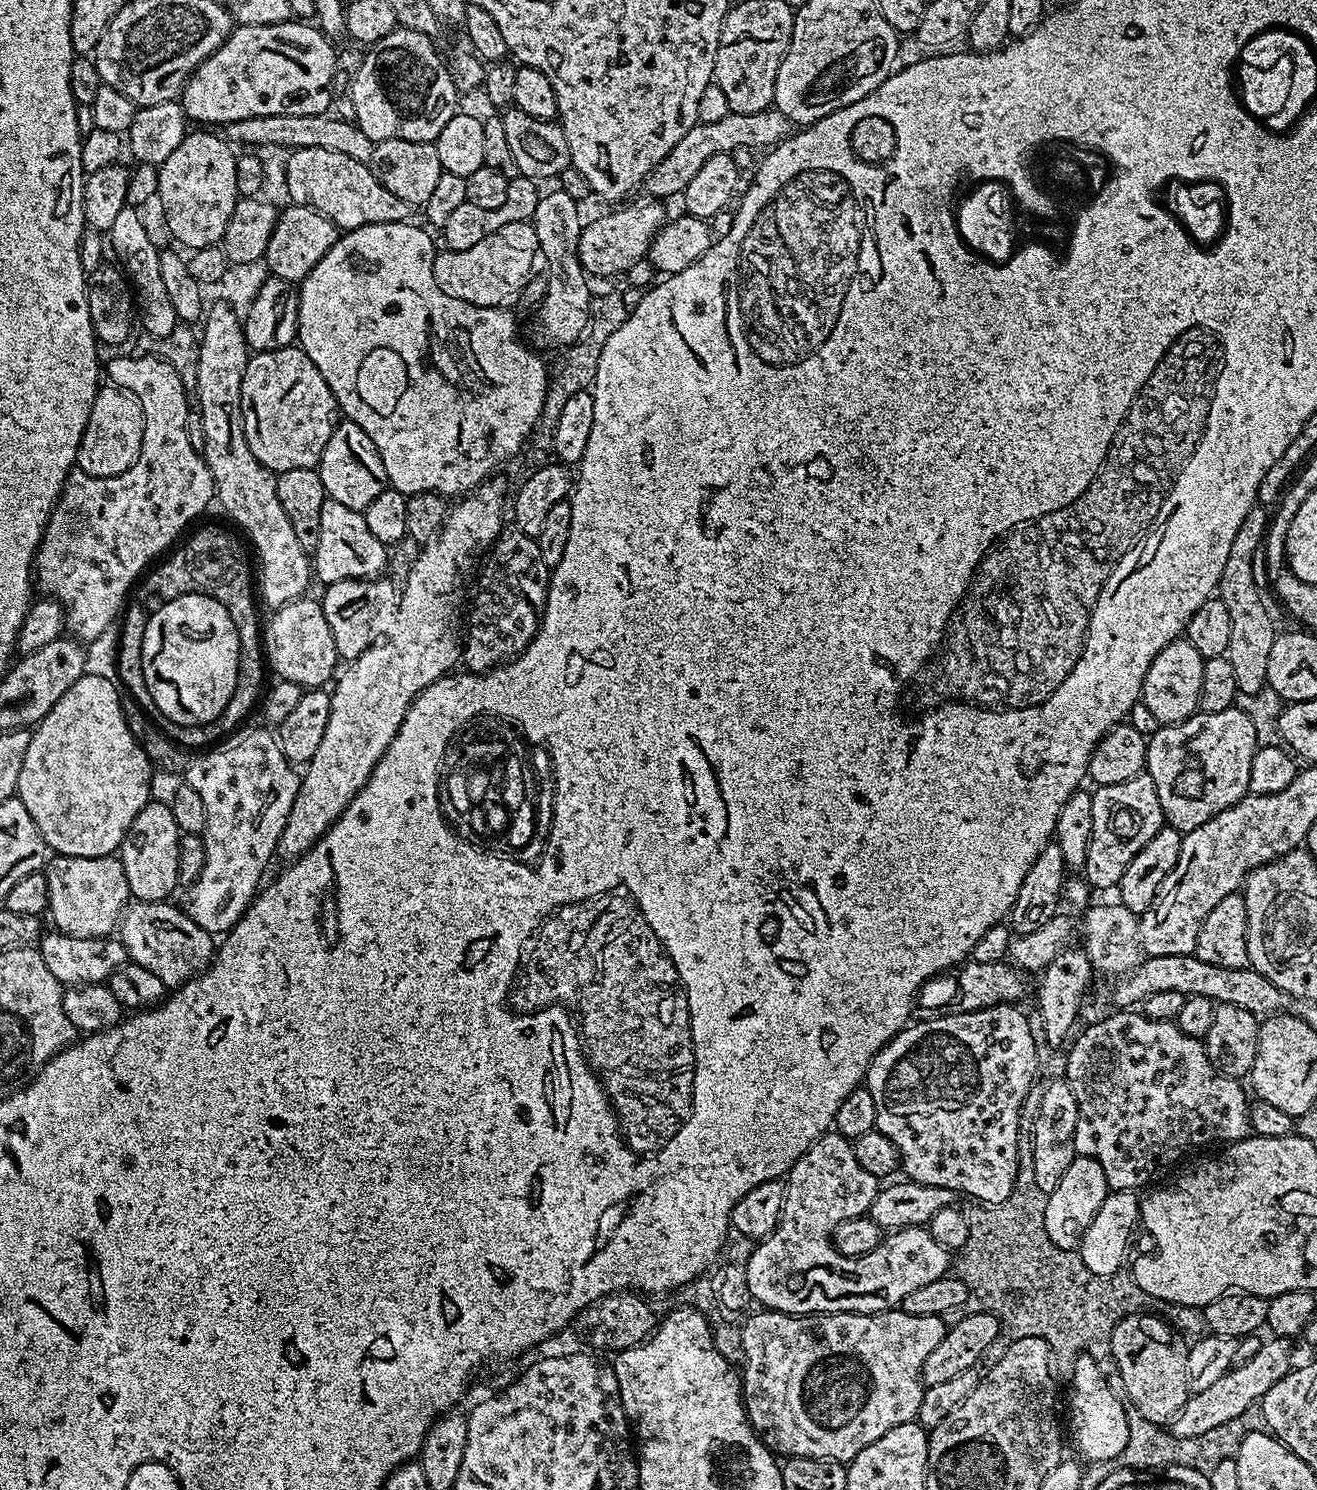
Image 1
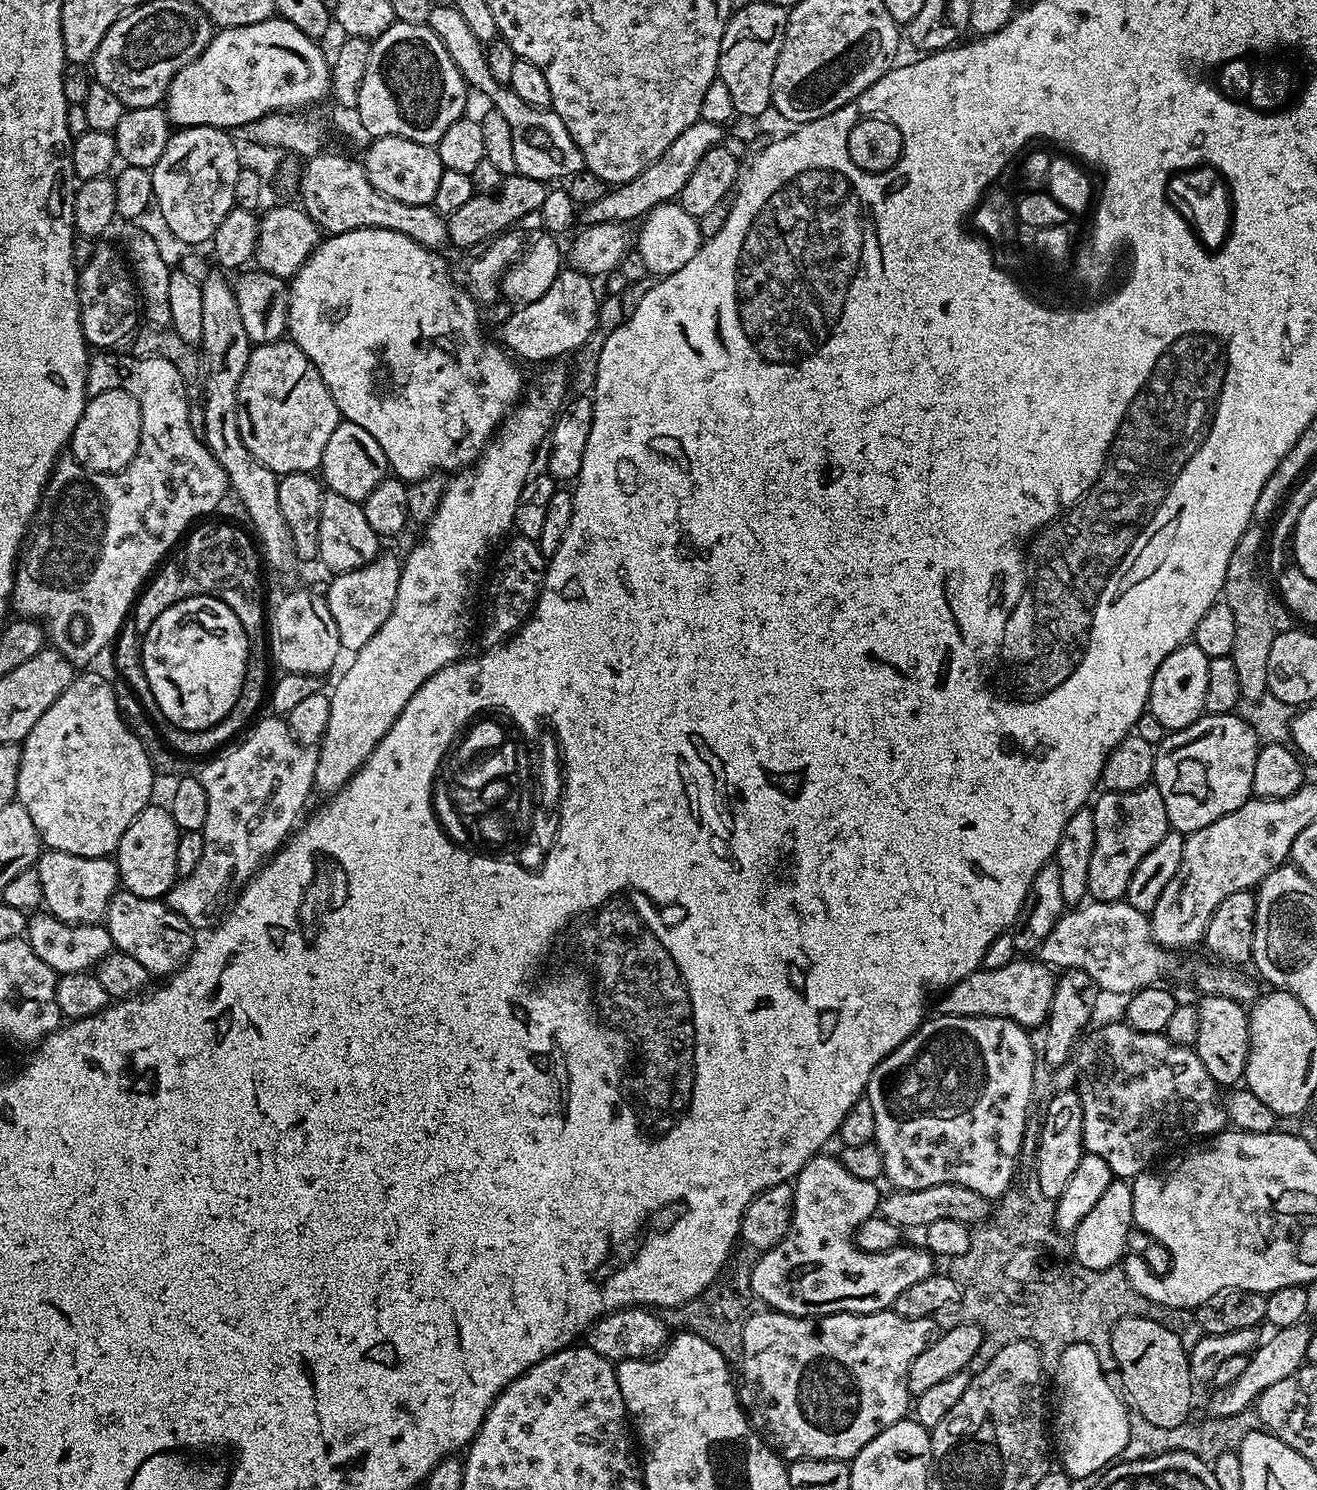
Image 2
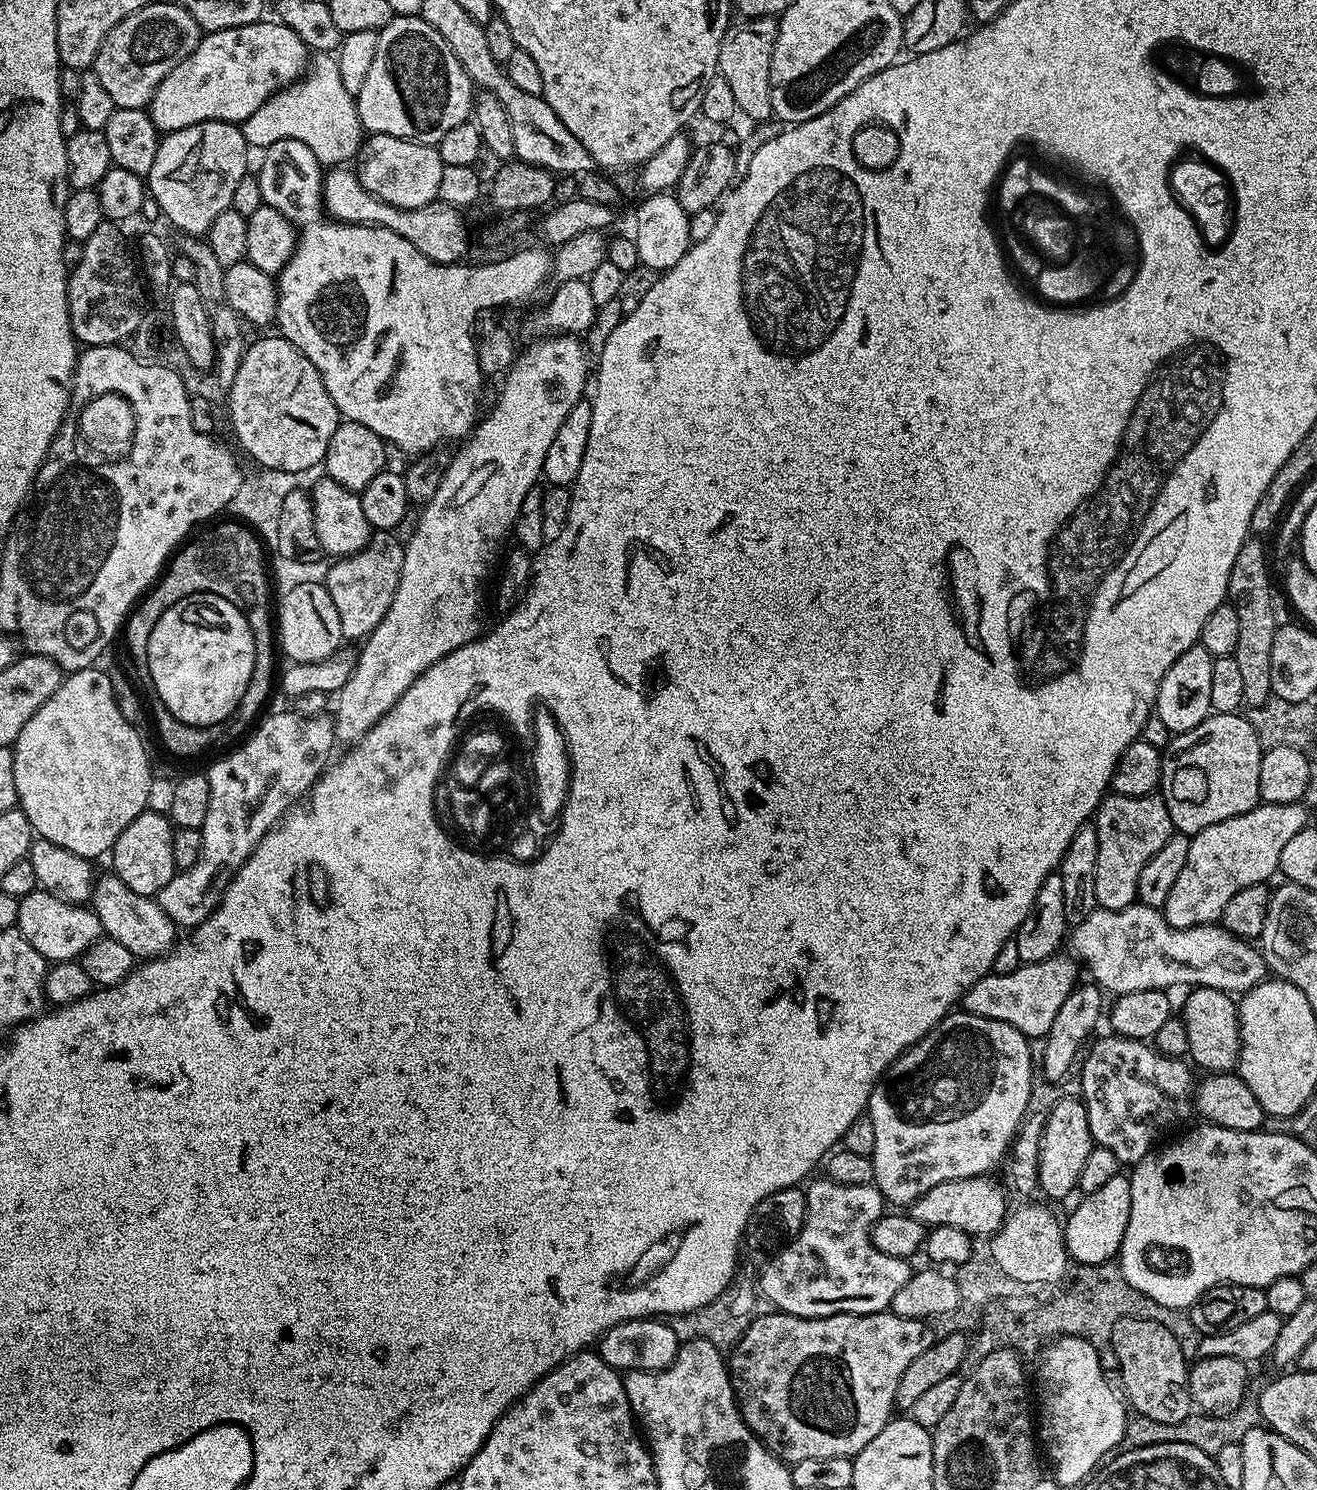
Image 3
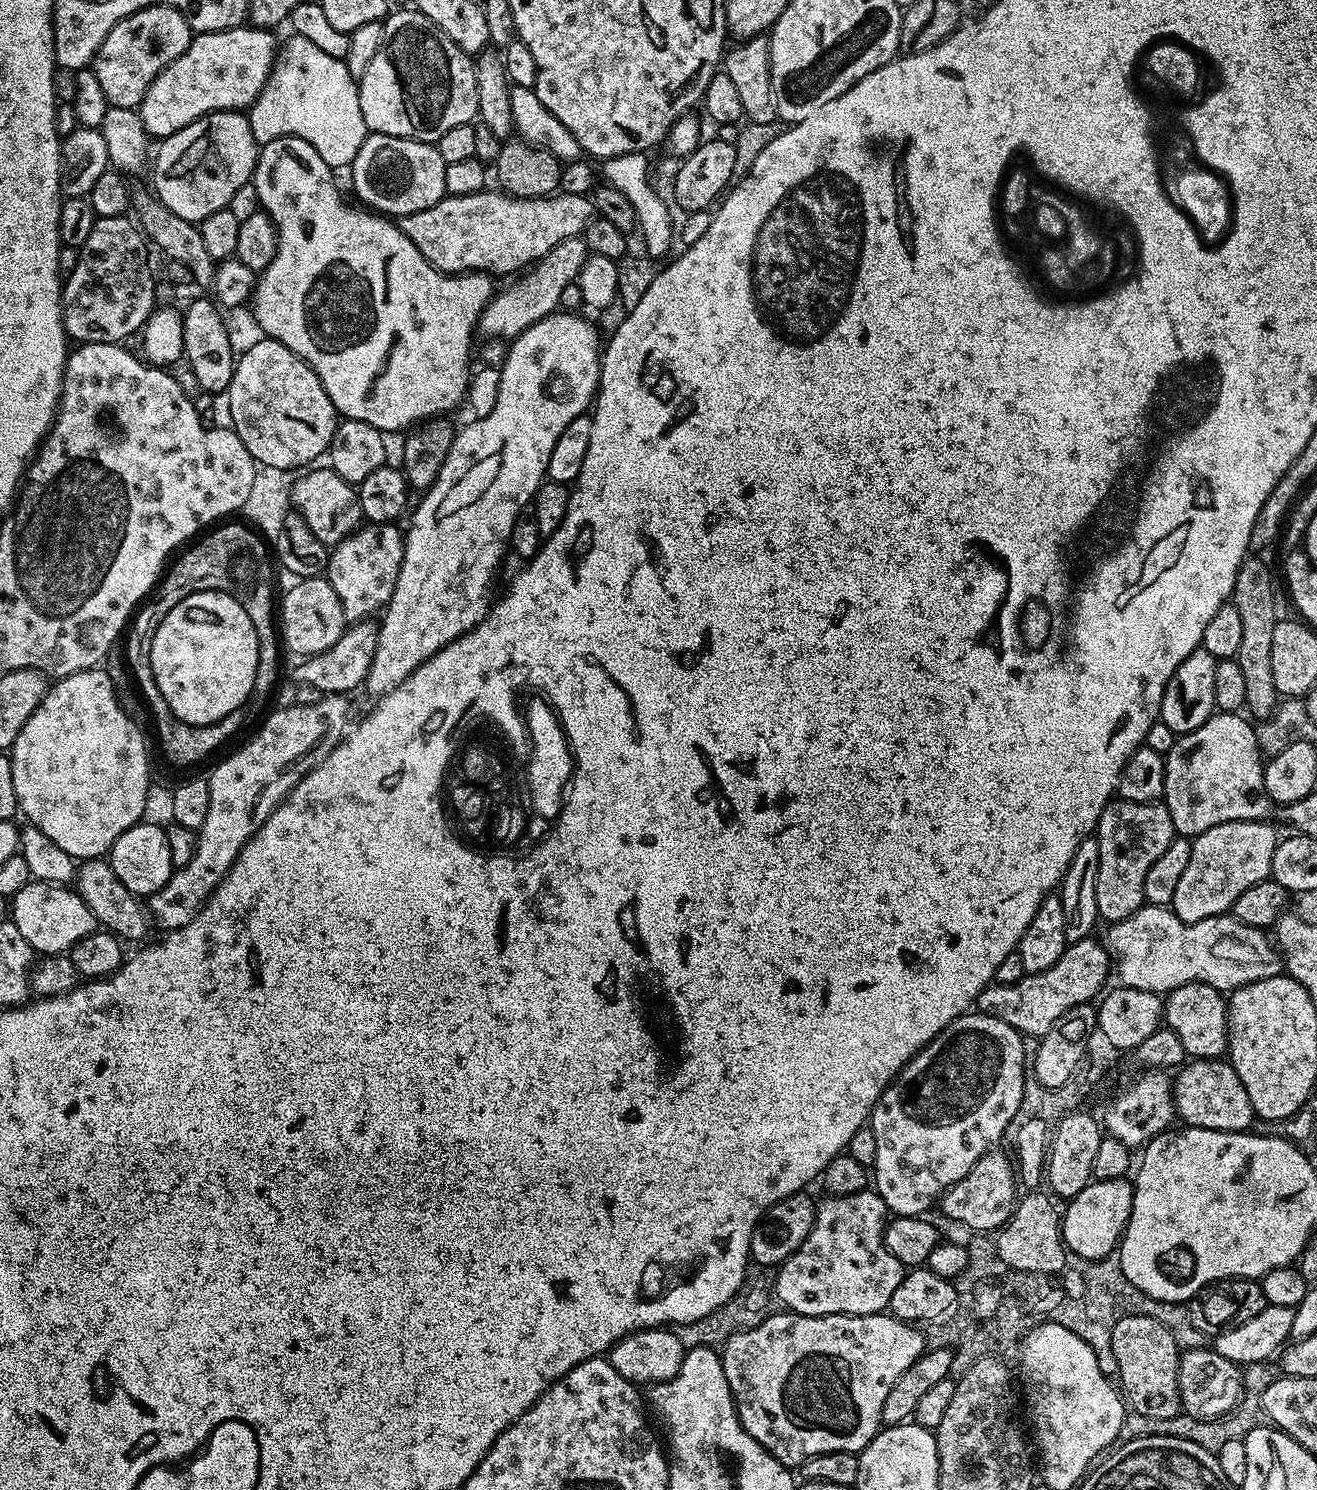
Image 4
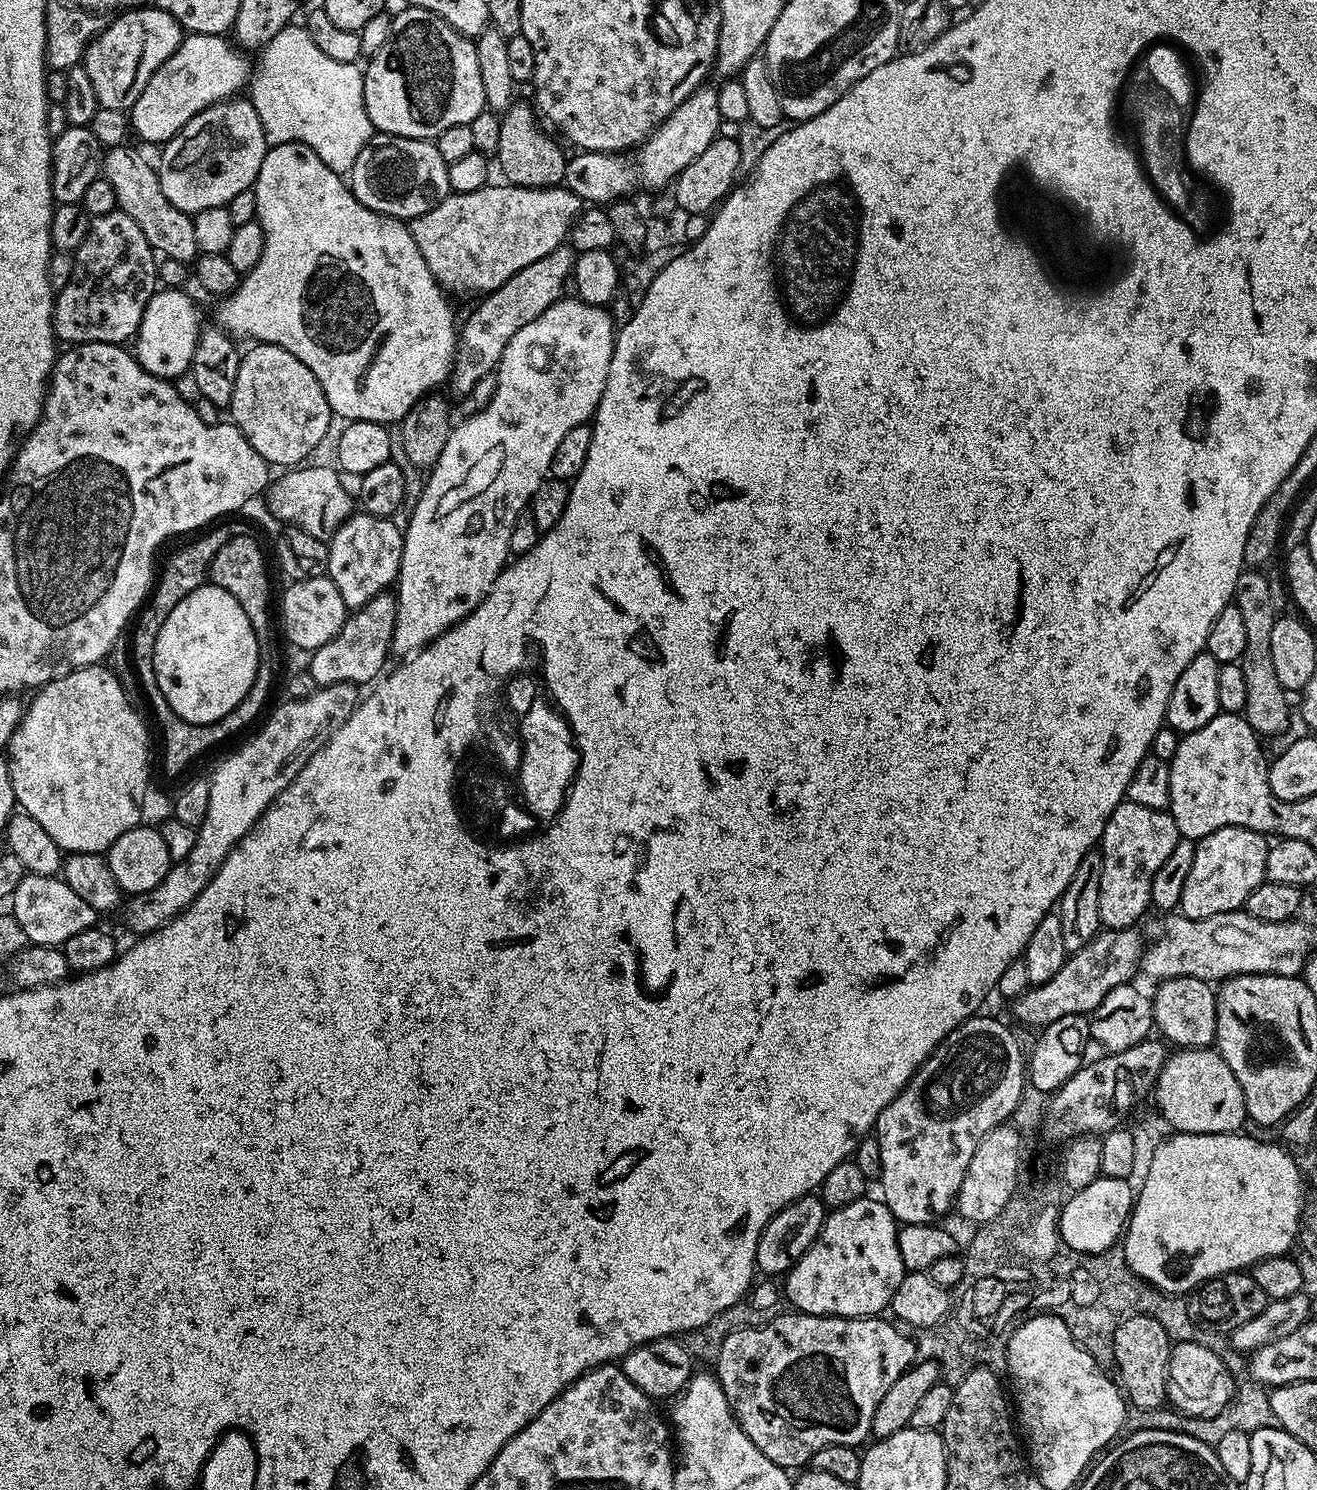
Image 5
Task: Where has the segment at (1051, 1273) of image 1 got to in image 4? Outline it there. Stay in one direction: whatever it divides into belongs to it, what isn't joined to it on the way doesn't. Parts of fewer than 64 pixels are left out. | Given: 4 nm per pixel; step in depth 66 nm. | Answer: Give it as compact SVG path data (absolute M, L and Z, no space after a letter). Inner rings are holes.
M1129 1283L1122 1284L1122 1286L1114 1284L1114 1290L1110 1288L1108 1294L1100 1298L1098 1306L1096 1304L1092 1306L1092 1314L1094 1314L1092 1322L1094 1324L1090 1324L1090 1334L1087 1334L1084 1340L1094 1350L1095 1356L1098 1358L1098 1368L1103 1372L1104 1376L1111 1377L1117 1373L1117 1359L1114 1355L1113 1346L1114 1327L1110 1327L1110 1324L1122 1312L1130 1312L1133 1316L1143 1316L1144 1313L1148 1312L1148 1317L1153 1317L1156 1321L1162 1322L1171 1331L1175 1344L1181 1350L1202 1348L1207 1345L1208 1337L1190 1322L1188 1309L1184 1304L1162 1302L1160 1299L1150 1298L1150 1294L1142 1294L1142 1290L1138 1290ZM1096 1308L1098 1308L1098 1312L1096 1312Z

